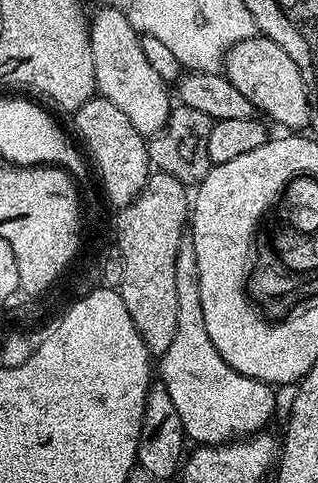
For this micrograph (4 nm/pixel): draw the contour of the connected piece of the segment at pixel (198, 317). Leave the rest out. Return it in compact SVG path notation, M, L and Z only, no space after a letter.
M190 238L181 242L177 250L177 266L173 266L173 271L177 281L177 334L173 334L173 343L158 361L157 372L163 375L160 376L161 382L169 390L169 398L173 398L173 406L177 406L184 437L188 441L196 440L194 443L199 446L230 444L232 440L242 440L264 431L275 412L276 389L257 378L249 378L233 370L233 366L229 366L221 354L217 354L217 346L213 346L205 330L205 310L201 310L201 282L197 274L197 250Z

